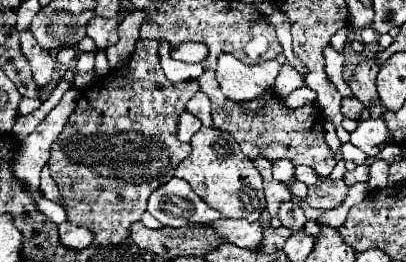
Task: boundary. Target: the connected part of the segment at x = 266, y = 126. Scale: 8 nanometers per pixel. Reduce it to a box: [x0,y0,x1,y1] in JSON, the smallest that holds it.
[199,70,335,176]

